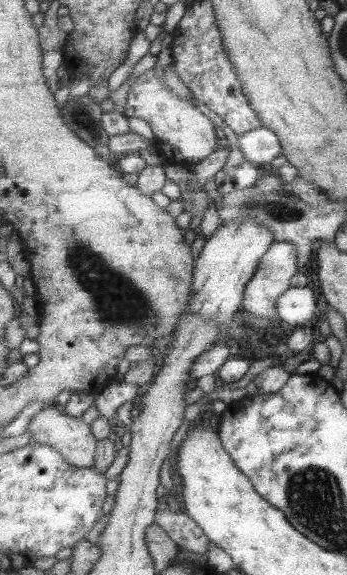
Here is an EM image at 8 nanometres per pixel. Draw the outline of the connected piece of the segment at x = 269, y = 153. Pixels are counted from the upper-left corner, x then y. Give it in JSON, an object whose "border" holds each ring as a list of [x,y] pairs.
{"border":[[[265,126],[239,136],[239,140],[244,155],[257,164],[271,164],[281,155],[285,155],[279,135]]]}

